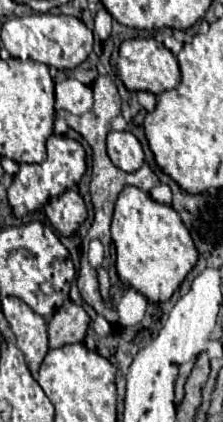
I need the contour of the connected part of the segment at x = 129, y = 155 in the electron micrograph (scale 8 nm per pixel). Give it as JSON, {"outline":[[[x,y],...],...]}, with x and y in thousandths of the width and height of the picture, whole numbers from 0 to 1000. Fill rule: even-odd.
{"outline":[[[493,310],[484,315],[484,367],[502,386],[547,405],[610,405],[646,386],[646,358],[610,320],[583,310]]]}

